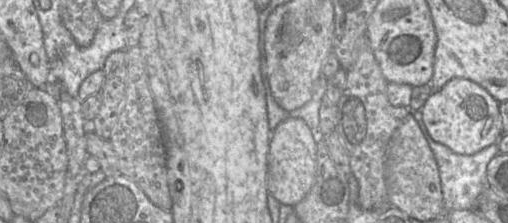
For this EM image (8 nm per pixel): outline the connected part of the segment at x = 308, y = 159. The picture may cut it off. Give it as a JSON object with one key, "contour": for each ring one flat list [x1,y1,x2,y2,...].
{"contour":[[290,117,272,130,266,184,269,194,281,204,294,207,313,186,317,174,317,139,317,133,301,118]]}

